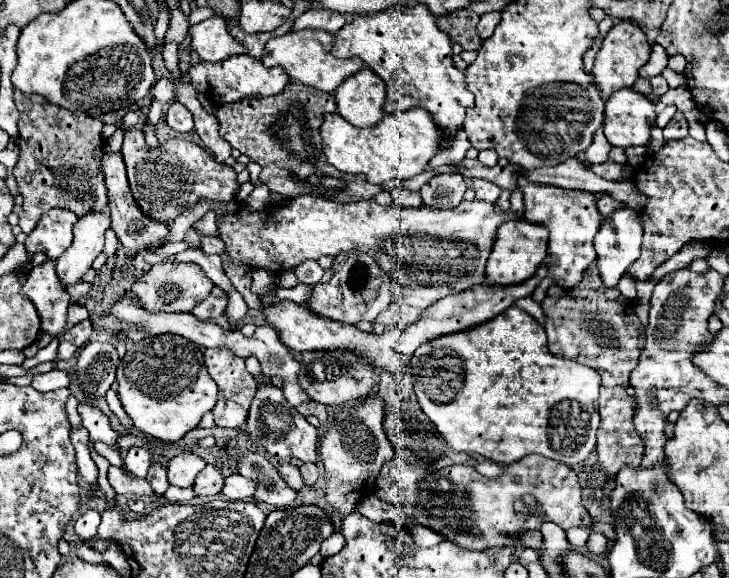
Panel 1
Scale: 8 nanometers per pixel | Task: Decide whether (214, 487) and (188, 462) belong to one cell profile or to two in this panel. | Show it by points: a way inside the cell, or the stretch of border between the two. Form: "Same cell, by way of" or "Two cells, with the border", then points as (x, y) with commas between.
Two cells, with the border (193, 488), (194, 481), (196, 480), (198, 473), (200, 473), (200, 471), (204, 469), (204, 467), (207, 465), (207, 462)

